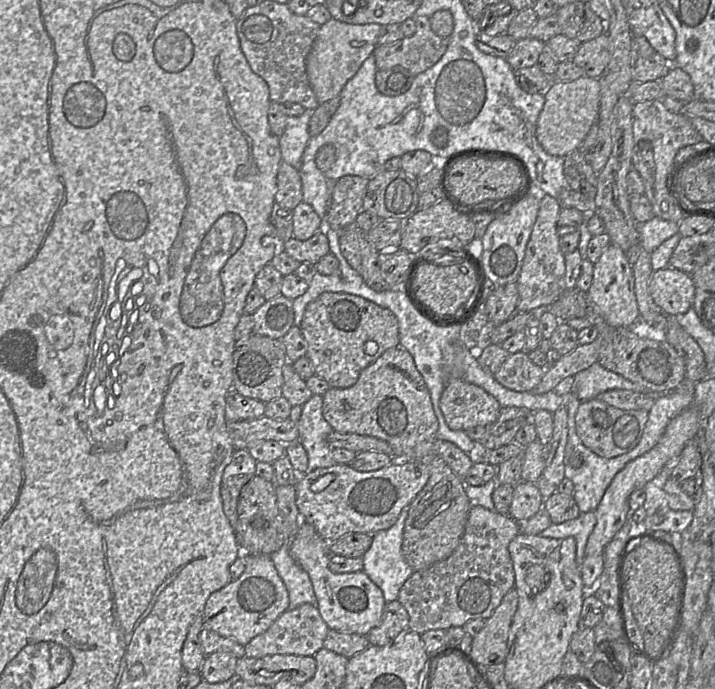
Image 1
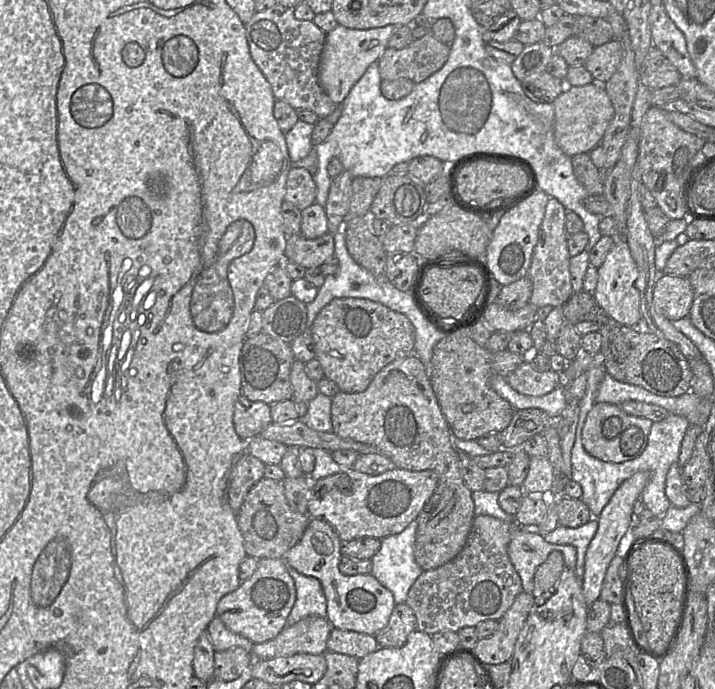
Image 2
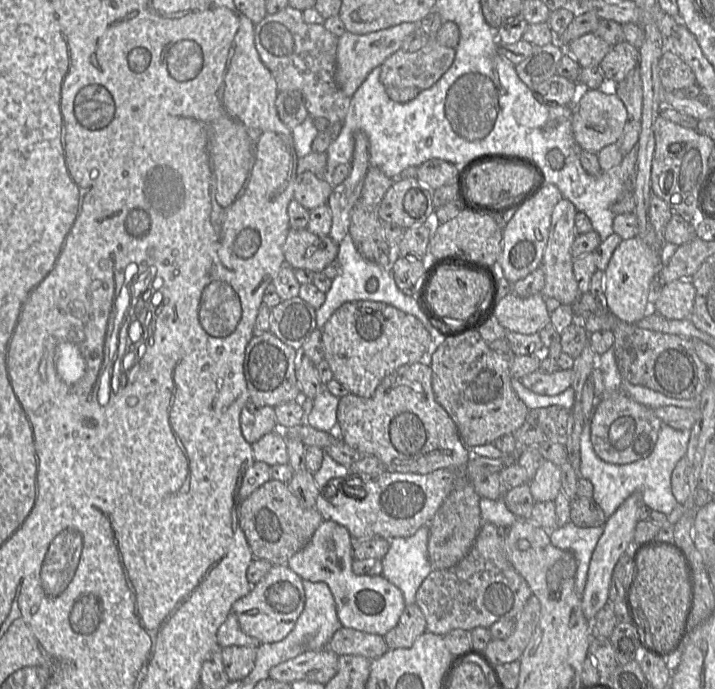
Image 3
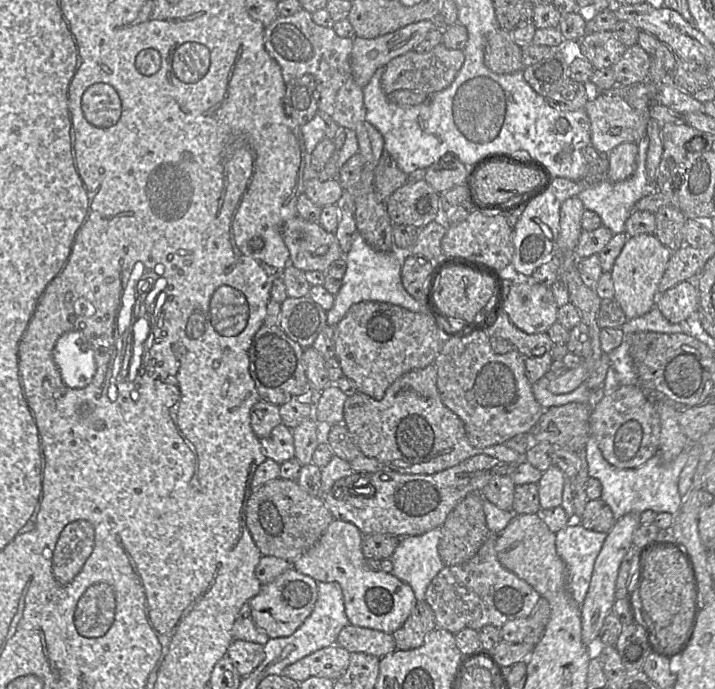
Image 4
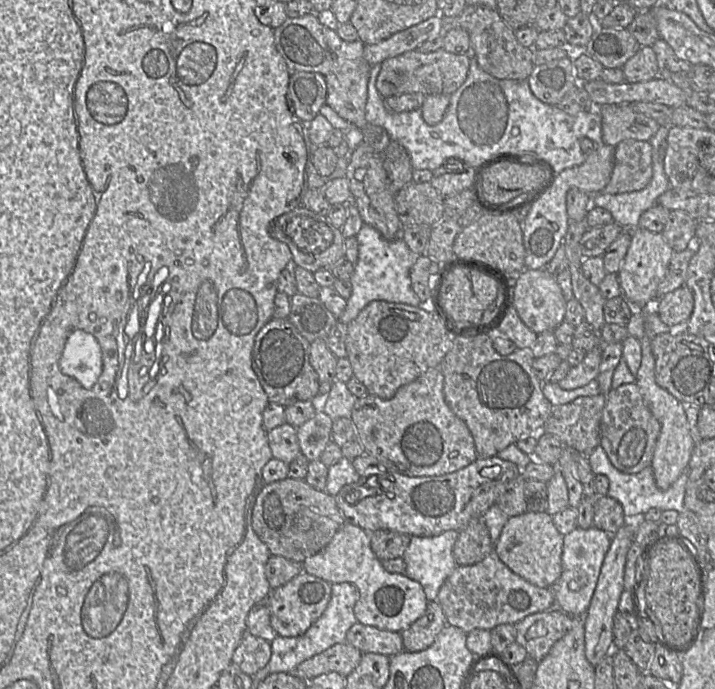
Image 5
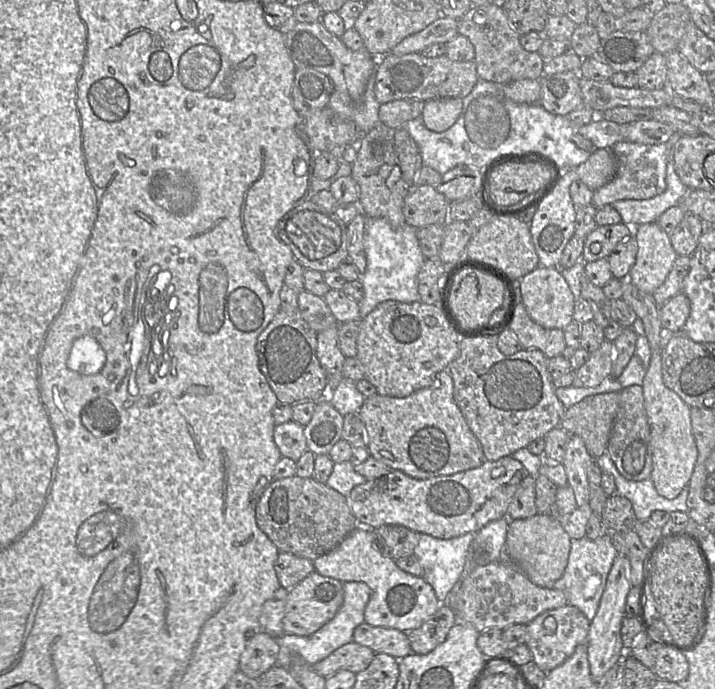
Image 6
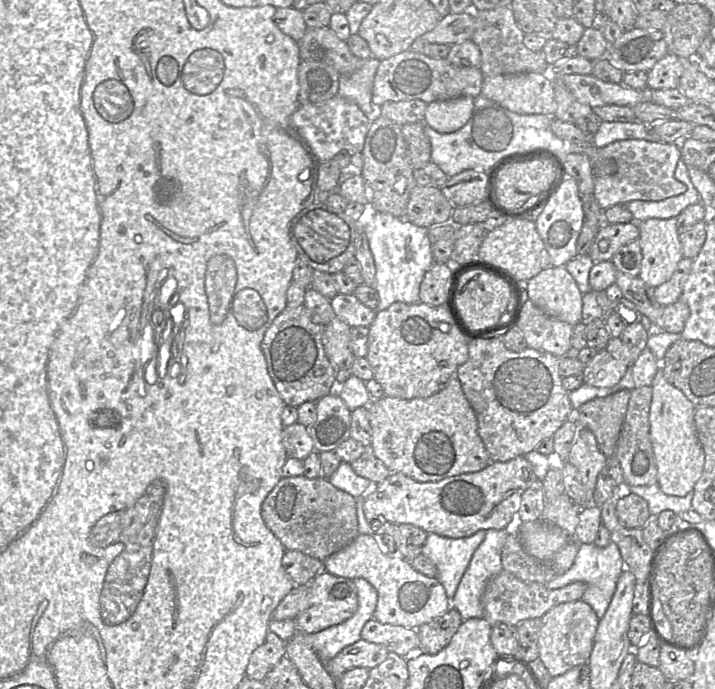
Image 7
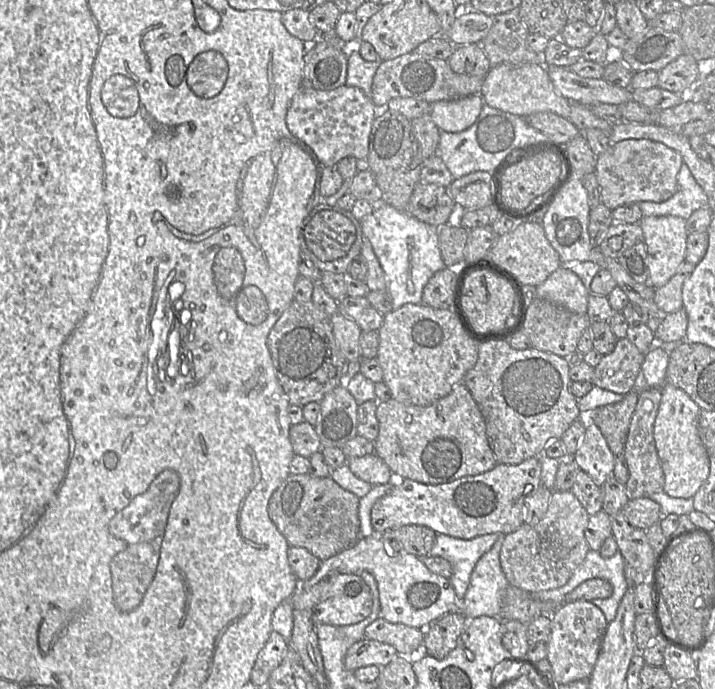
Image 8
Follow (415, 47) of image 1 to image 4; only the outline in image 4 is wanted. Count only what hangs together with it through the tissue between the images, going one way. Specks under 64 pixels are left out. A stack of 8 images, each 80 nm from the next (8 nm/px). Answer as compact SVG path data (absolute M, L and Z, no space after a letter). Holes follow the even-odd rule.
M441 43L428 52L418 53L410 50L393 58L384 66L380 84L386 94L405 89L430 95L451 85L464 60L465 56L462 50L448 49Z

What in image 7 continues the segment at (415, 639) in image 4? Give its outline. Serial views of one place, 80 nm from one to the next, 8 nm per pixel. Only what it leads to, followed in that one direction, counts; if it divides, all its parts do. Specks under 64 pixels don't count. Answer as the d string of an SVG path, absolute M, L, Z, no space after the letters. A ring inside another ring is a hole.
M451 607L444 614L422 624L416 629L418 648L423 654L437 654L449 644L462 622L459 612Z

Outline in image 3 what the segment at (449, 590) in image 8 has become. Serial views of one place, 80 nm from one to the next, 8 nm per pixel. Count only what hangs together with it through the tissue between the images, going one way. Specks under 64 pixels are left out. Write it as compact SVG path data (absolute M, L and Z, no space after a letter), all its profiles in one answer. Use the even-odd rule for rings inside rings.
M323 520L308 544L289 559L287 566L302 580L324 582L328 585L343 627L383 636L397 624L406 606L404 597L382 575L356 575L353 572L352 543L353 539L344 526L331 520Z

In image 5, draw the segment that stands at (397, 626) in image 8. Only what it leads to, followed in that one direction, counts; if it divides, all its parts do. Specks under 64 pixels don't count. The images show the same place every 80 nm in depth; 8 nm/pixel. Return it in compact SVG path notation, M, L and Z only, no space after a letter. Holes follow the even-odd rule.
M359 622L352 625L347 631L346 643L362 653L376 653L386 656L392 656L404 650L400 632L382 630Z

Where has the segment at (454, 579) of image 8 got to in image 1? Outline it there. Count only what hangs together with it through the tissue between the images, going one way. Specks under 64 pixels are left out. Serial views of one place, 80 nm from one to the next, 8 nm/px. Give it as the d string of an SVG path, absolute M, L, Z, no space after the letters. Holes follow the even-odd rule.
M404 508L393 526L375 534L370 534L373 538L372 544L362 556L363 572L381 589L386 603L397 600L401 587L415 572L405 561L402 554L403 531L407 516L408 508Z

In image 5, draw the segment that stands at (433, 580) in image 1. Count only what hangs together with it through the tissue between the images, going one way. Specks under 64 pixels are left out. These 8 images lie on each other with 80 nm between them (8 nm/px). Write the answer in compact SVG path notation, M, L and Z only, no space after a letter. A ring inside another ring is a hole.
M493 544L493 551L491 553L489 553L483 560L481 560L480 562L477 562L475 564L472 565L458 565L455 567L455 569L452 571L452 573L447 577L447 579L444 581L444 583L441 585L436 601L439 603L439 605L442 608L442 611L445 615L446 621L447 621L447 625L451 625L451 626L457 626L459 628L461 628L462 630L464 630L466 633L474 630L474 629L487 629L487 630L491 630L492 628L498 626L498 625L502 625L502 624L515 624L518 621L522 620L523 618L535 614L535 613L539 613L542 611L546 611L551 609L553 606L555 605L555 598L553 596L552 593L552 589L550 588L541 588L541 587L537 587L533 584L531 584L530 582L526 581L525 579L523 579L522 577L520 577L519 575L515 574L513 571L511 571L497 556L497 553L494 550L494 544Z

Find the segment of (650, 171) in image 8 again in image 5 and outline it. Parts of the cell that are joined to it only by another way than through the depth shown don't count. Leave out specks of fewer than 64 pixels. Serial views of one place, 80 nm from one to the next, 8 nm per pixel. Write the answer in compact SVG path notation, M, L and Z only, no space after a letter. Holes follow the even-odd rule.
M626 140L617 144L611 178L602 193L620 194L646 187L652 177L652 151L649 141Z

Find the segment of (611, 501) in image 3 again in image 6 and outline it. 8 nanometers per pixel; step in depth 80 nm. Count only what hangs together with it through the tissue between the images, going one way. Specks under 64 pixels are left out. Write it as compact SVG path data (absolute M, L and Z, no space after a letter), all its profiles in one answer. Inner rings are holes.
M607 450L595 459L595 463L603 473L613 476L616 494L630 500L638 521L649 520L652 512L656 510L668 513L688 511L686 500L689 493L689 485L686 485L676 498L667 499L658 494L651 478L642 481L632 481L622 476L611 460Z

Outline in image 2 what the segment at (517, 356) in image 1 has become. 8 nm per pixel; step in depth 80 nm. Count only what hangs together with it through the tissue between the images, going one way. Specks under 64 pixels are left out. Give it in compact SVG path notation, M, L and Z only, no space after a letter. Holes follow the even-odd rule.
M526 359L517 369L504 376L508 384L517 392L542 396L561 385L561 376L556 371L537 371Z

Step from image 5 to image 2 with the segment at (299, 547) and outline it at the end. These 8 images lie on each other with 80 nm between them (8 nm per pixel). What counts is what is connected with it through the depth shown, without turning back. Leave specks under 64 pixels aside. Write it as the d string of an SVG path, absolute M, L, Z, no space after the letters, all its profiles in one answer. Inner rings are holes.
M262 478L250 489L237 514L246 554L256 559L283 559L287 551L299 542L310 520L308 514L291 509L284 494L283 483L270 478Z

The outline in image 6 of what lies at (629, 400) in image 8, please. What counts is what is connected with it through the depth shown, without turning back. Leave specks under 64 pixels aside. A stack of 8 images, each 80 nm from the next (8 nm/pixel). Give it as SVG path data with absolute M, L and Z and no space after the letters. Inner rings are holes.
M620 392L585 397L566 408L559 423L570 436L579 436L594 458L607 450L610 432L620 401Z

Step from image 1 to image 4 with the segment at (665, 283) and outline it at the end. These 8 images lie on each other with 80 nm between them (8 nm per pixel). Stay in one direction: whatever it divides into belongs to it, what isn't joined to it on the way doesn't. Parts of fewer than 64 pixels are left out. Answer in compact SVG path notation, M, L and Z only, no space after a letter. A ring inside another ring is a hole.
M682 281L663 293L658 292L656 303L663 317L672 324L692 321L699 302L698 288L693 281Z

